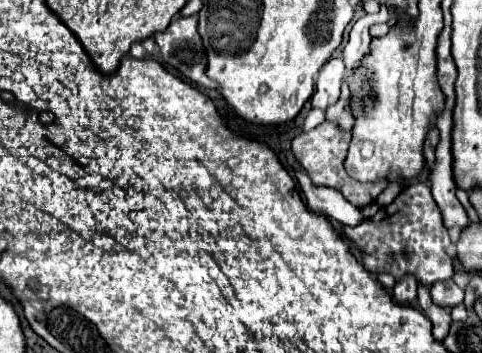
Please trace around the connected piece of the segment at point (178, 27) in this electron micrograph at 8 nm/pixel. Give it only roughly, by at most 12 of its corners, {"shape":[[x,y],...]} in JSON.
{"shape":[[197,16],[175,18],[155,34],[161,58],[191,82],[217,88],[205,76],[207,58]]}

